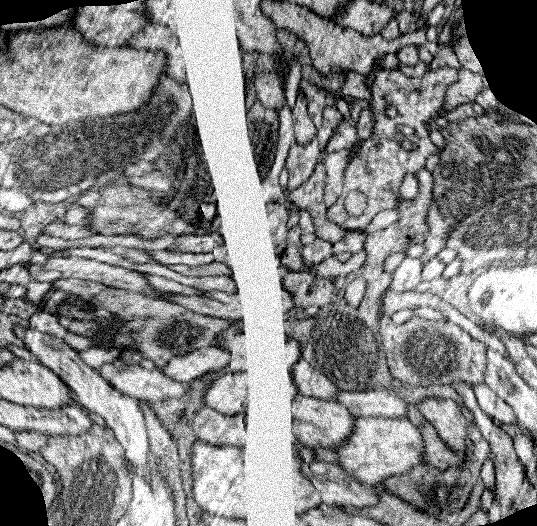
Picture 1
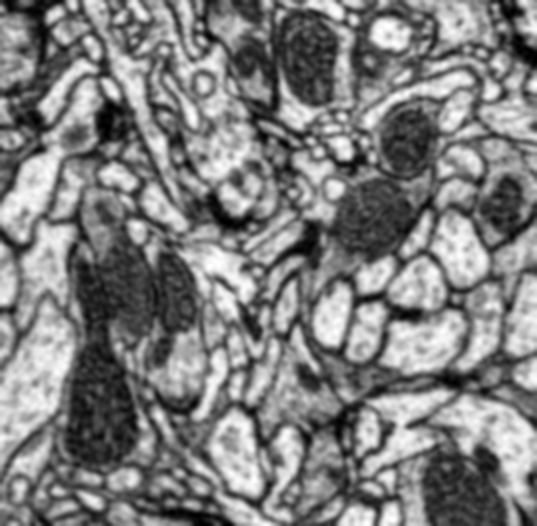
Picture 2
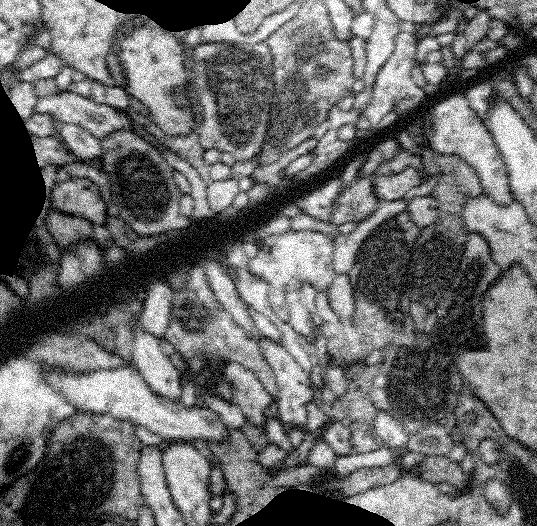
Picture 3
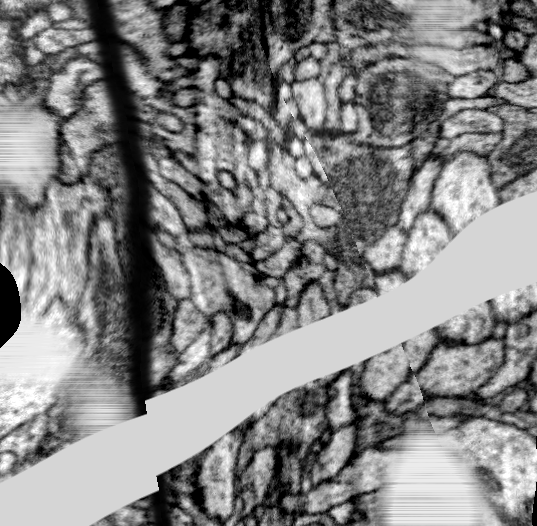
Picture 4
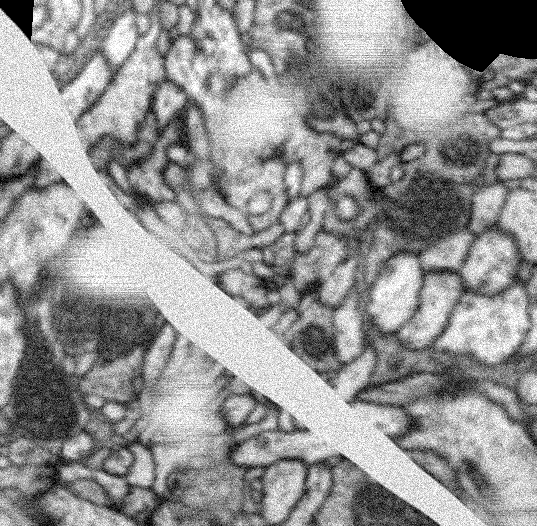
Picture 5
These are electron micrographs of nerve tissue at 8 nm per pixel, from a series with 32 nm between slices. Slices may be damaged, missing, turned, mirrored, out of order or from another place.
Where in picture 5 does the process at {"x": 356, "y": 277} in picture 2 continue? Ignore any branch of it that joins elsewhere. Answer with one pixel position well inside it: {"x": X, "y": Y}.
{"x": 449, "y": 254}

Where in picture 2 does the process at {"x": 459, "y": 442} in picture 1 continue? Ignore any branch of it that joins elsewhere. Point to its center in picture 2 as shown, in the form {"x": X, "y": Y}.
{"x": 458, "y": 160}

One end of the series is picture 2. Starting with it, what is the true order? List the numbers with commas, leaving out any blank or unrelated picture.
2, 4, 3, 1, 5

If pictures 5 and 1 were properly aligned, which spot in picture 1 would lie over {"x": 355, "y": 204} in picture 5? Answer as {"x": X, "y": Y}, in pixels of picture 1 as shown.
{"x": 359, "y": 297}

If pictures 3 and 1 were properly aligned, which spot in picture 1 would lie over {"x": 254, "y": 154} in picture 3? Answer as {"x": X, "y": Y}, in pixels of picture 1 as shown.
{"x": 447, "y": 230}

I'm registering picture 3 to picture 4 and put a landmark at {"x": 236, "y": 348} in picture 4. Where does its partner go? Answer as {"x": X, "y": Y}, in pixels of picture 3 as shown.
{"x": 260, "y": 319}

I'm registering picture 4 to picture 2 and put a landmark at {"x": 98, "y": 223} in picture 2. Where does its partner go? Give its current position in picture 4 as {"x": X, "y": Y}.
{"x": 116, "y": 187}

